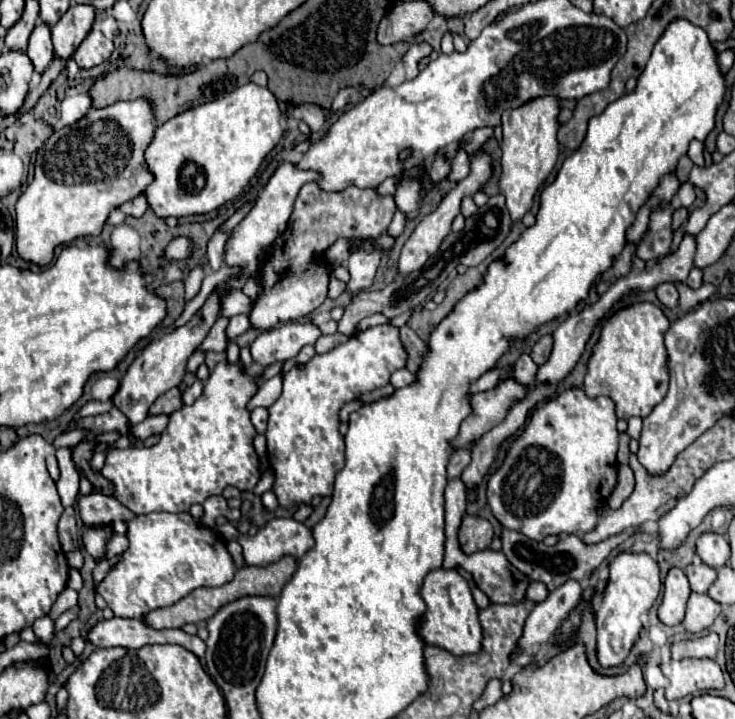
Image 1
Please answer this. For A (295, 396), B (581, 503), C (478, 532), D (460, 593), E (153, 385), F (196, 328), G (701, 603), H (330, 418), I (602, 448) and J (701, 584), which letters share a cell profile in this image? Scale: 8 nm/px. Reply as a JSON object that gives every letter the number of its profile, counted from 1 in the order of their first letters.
{"A":1,"B":2,"C":3,"D":4,"E":5,"F":5,"G":6,"H":1,"I":2,"J":7}

